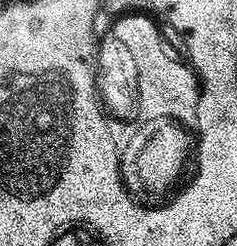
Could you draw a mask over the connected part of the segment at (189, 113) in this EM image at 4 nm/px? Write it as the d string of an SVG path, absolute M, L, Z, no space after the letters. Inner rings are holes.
M156 30L149 34L149 50L145 50L145 54L137 54L137 63L134 64L138 78L137 114L145 120L174 122L186 129L196 130L199 126L201 85L196 71L179 59L179 52L168 50L168 46L157 38ZM141 74L145 74L145 78L140 78Z

